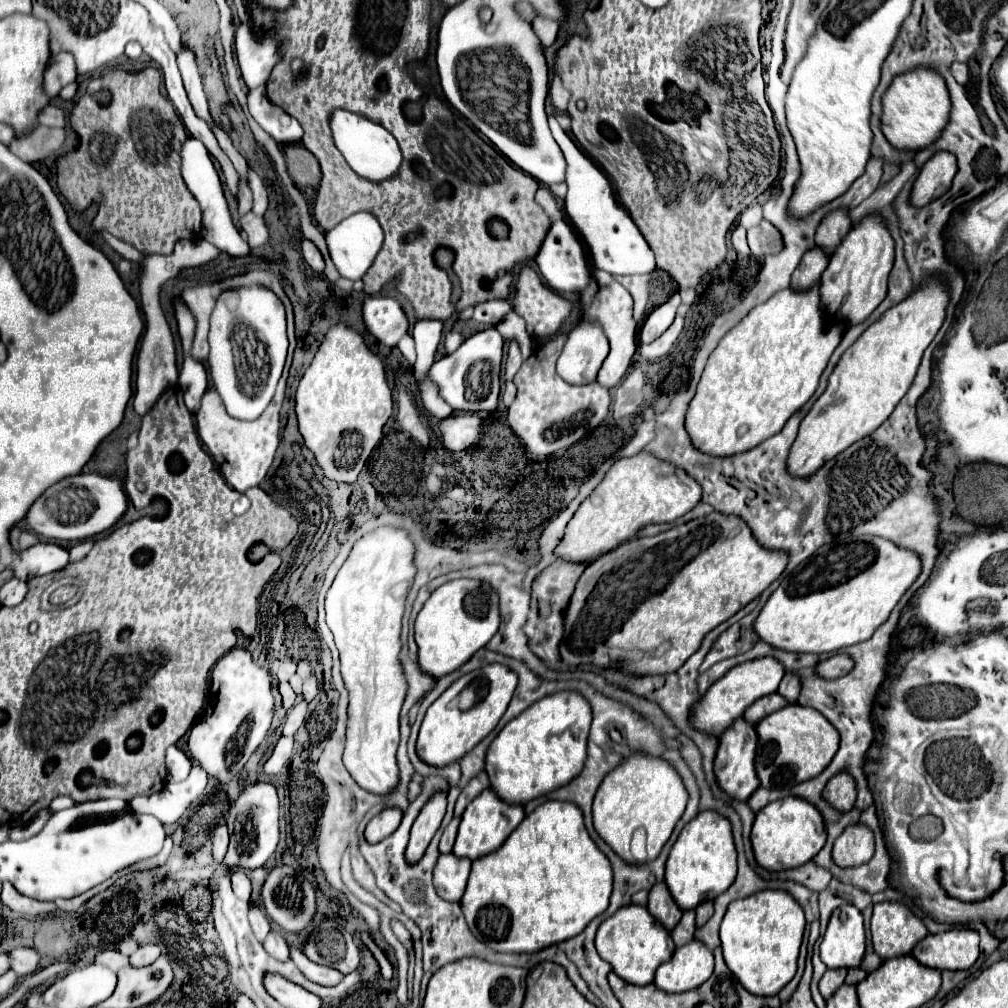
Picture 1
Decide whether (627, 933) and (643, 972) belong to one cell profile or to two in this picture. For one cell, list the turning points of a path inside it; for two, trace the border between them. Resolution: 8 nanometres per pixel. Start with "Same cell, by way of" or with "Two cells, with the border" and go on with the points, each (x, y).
Same cell, by way of (621, 971)

